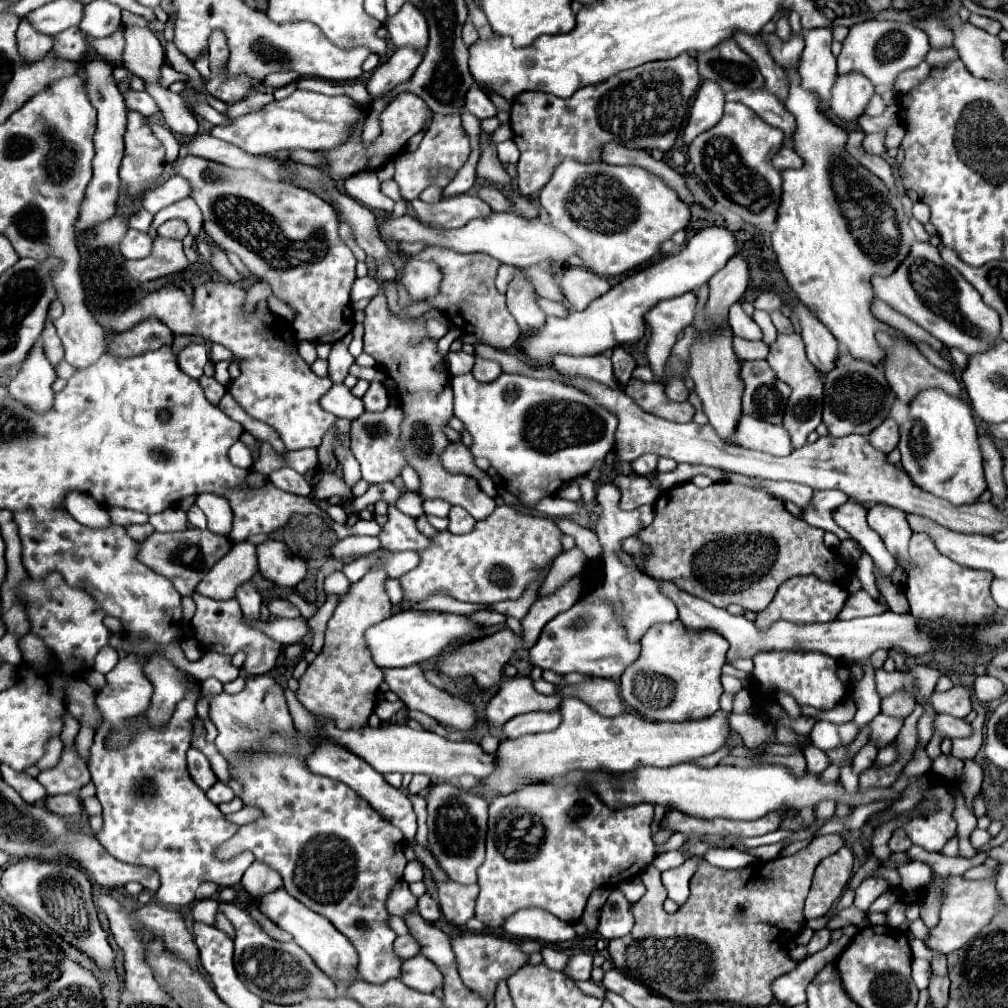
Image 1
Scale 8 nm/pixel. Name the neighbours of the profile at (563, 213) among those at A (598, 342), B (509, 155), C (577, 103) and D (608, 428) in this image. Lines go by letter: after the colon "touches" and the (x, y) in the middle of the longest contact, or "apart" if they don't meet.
A: touches (644, 265)
B: apart
C: touches (560, 163)
D: apart

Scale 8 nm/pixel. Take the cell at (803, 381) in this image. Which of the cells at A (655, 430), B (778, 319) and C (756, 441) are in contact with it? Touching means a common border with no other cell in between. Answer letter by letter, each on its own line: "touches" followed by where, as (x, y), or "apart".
A: touches (801, 446)
B: touches (785, 334)
C: touches (788, 436)

